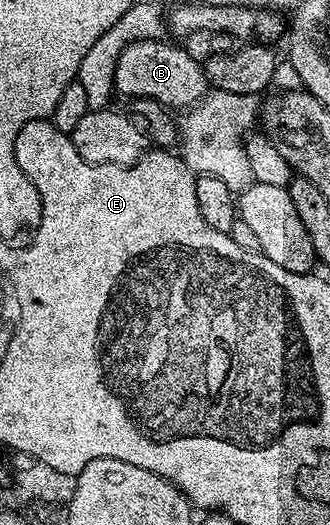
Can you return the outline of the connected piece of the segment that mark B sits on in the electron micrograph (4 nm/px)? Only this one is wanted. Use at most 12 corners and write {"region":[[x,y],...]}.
{"region":[[168,39],[133,41],[115,92],[187,111],[210,89],[203,64]]}

